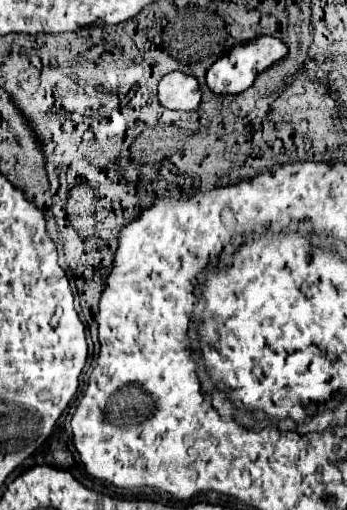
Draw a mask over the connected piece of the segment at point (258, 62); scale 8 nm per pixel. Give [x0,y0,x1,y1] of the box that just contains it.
[207,35,287,93]

